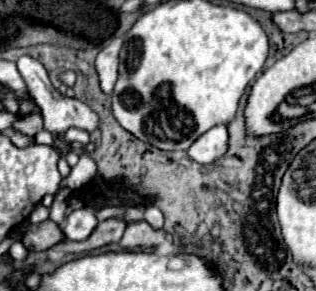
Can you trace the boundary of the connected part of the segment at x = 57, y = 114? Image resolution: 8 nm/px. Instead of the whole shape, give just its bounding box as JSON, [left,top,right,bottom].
[17,55,99,133]

